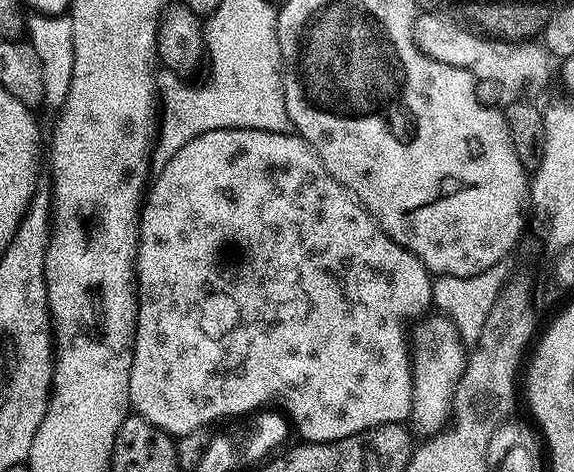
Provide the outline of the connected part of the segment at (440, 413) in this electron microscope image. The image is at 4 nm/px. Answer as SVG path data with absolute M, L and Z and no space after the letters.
M441 321L442 323L432 323L429 325L428 328L424 331L424 352L421 353L420 359L419 355L418 358L415 360L414 368L413 368L413 377L412 377L412 413L411 418L413 420L417 419L418 422L421 423L422 426L425 427L425 432L428 433L435 433L441 428L445 426L449 422L450 416L452 415L452 398L454 397L454 389L458 385L458 381L462 377L462 373L464 372L464 365L466 362L466 351L463 347L463 344L460 342L459 337L457 335L456 330L454 327L446 321Z

